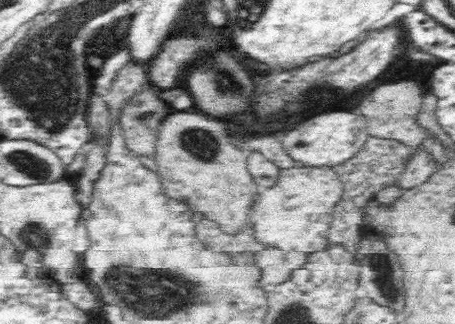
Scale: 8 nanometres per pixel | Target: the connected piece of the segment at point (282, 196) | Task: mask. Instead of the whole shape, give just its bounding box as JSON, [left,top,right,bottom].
[252,168,344,252]

